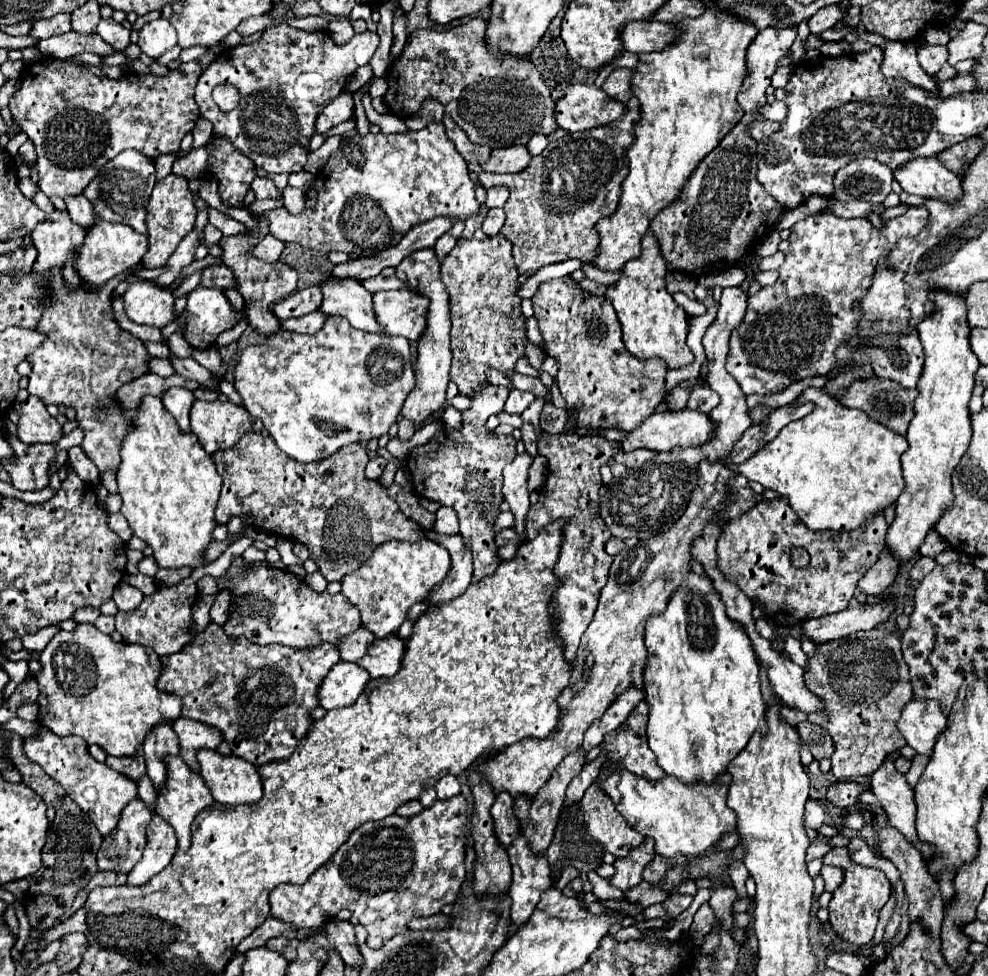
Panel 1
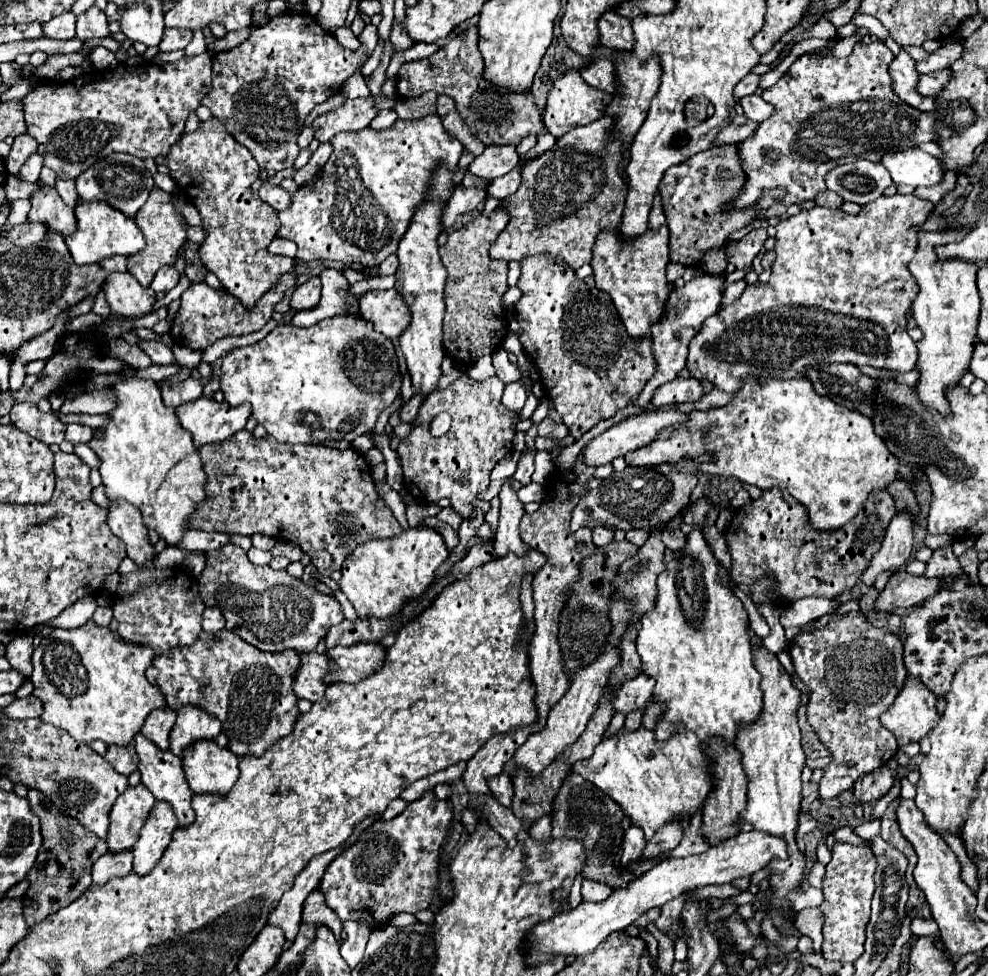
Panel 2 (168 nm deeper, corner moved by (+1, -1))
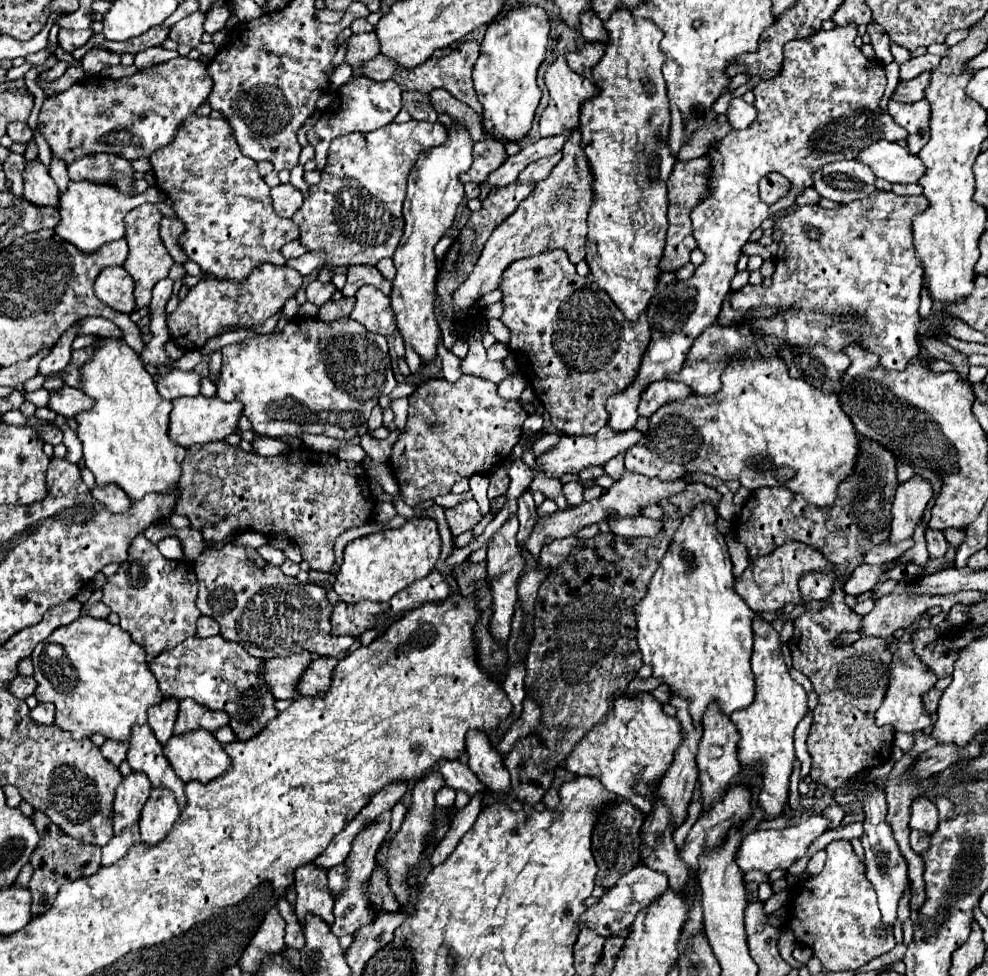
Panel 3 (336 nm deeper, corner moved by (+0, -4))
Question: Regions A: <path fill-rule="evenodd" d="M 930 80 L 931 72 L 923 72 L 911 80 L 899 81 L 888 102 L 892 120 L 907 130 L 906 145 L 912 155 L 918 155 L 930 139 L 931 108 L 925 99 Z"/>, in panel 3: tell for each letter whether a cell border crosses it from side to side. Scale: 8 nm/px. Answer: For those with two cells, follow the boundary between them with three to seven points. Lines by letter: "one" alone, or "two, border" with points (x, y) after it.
A: two, border (893, 98), (904, 102), (924, 99)

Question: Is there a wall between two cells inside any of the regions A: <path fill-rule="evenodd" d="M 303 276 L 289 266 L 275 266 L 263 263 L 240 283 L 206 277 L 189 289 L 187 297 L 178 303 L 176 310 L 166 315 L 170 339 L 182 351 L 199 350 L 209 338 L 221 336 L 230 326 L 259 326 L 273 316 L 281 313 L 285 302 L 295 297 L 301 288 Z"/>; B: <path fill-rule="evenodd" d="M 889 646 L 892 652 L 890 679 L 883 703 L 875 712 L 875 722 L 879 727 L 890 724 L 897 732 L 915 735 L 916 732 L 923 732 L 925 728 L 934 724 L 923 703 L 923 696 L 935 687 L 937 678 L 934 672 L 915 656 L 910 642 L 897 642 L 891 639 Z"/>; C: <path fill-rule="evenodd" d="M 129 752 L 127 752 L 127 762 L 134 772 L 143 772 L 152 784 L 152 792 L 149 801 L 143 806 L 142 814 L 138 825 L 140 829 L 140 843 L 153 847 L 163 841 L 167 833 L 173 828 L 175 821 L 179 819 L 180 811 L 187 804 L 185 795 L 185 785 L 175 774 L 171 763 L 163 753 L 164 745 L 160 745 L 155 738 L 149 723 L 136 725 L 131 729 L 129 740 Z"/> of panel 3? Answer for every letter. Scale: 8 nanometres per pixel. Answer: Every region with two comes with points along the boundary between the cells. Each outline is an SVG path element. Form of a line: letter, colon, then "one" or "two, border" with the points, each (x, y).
A: one
B: one
C: two, border (152, 788), (165, 787), (174, 796), (180, 810)

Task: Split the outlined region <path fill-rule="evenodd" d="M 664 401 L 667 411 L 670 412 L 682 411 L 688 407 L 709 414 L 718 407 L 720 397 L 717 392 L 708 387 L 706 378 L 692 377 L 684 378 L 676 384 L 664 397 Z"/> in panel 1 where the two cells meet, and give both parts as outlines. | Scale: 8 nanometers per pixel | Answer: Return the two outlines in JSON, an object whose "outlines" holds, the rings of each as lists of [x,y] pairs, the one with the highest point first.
{"outlines":[[[[704,377],[682,379],[682,381],[676,384],[664,397],[667,411],[678,412],[687,408],[687,401],[690,400],[690,395],[694,387],[708,387],[707,379]]],[[[694,387],[691,392],[690,400],[687,401],[687,407],[699,412],[709,414],[718,407],[720,397],[717,392],[709,387]]]]}

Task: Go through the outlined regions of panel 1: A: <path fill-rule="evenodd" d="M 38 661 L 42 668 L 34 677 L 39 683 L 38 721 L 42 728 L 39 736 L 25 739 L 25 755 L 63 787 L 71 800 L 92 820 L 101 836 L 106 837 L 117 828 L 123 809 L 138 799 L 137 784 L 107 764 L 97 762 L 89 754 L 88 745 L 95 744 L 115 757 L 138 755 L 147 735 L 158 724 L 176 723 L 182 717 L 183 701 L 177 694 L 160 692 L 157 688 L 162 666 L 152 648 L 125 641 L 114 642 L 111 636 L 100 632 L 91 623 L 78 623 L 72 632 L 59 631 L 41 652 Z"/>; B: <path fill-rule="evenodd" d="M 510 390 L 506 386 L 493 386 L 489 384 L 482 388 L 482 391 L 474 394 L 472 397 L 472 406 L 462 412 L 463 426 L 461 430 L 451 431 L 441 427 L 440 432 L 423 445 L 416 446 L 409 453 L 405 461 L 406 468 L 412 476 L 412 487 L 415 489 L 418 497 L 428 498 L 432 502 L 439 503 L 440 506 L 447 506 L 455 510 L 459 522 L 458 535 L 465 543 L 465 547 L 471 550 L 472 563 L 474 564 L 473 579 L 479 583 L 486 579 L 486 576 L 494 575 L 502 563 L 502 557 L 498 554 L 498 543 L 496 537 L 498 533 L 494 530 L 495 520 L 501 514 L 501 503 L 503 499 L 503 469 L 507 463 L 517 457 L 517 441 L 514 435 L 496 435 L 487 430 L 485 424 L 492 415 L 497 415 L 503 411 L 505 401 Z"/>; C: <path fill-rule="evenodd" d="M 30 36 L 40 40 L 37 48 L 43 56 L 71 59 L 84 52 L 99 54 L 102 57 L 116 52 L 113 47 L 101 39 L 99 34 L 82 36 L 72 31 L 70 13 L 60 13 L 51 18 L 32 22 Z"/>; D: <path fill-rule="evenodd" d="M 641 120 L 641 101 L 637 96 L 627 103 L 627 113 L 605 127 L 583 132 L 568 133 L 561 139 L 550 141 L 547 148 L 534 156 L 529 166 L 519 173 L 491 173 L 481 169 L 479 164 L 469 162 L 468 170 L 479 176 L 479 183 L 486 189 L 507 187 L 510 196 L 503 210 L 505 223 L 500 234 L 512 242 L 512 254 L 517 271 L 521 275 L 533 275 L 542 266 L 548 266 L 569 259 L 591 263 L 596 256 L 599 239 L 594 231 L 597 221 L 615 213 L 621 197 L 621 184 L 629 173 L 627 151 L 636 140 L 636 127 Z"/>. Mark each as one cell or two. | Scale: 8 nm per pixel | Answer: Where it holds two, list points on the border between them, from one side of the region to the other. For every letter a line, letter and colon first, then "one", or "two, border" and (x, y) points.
A: two, border (42, 726), (48, 727), (60, 736), (76, 735), (88, 744)
B: one
C: two, border (71, 31), (43, 38), (40, 41)
D: one

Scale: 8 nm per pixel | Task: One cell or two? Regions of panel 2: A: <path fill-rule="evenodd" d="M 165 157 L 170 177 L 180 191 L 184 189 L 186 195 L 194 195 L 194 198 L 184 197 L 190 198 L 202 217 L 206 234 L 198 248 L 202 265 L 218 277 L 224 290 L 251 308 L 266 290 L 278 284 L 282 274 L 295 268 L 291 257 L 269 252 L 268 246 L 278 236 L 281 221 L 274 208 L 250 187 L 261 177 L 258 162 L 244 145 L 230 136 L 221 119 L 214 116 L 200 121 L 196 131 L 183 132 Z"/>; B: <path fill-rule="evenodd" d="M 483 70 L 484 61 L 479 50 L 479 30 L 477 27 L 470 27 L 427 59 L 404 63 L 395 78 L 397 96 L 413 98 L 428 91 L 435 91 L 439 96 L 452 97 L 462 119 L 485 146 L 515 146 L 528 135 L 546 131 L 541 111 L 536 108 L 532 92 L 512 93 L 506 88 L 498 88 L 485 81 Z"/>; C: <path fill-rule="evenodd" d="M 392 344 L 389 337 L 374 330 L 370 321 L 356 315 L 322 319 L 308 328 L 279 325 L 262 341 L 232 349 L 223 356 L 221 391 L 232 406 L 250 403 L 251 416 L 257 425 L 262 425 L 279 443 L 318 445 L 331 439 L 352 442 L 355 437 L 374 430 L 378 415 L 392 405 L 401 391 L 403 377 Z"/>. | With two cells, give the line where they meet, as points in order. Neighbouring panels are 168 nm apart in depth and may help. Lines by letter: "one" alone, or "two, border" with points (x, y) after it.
A: one
B: one
C: one

